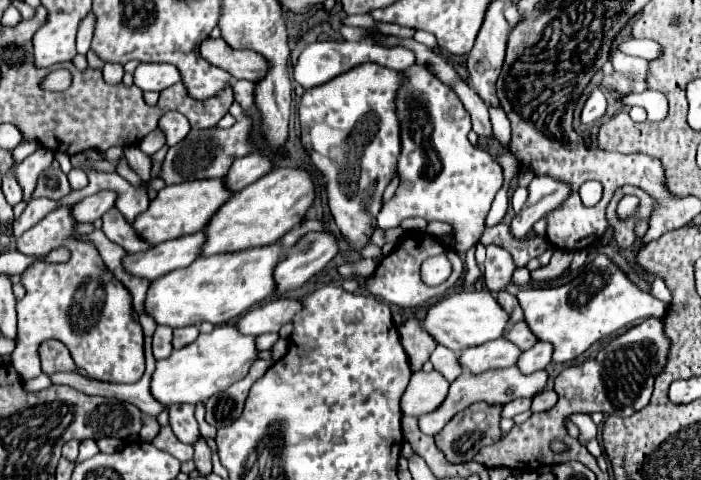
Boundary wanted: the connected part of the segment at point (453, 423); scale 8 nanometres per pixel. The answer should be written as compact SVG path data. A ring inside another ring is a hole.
M475 402L473 406L467 406L465 410L455 414L439 434L435 434L437 448L443 450L445 456L453 462L471 460L481 446L489 446L489 444L501 440L501 436L503 436L503 430L499 428L501 408L503 406L489 406L487 402Z

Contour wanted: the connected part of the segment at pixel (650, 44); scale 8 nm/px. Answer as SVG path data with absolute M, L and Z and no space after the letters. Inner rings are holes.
M631 40L631 42L623 42L618 49L625 54L631 56L639 56L645 60L657 60L661 56L661 44L655 40Z

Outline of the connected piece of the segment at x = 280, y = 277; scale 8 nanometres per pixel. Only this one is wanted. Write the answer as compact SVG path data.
M309 232L293 248L287 248L287 258L275 268L277 294L297 290L313 274L317 274L337 254L337 242L329 232Z

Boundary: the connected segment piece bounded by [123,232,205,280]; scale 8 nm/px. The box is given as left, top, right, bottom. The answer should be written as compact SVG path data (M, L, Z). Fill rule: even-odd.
M195 232L175 240L167 240L163 244L153 246L141 254L129 254L123 258L123 266L129 274L155 280L171 270L185 268L201 256L201 246L205 244L205 234Z

